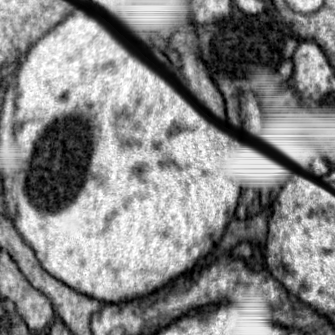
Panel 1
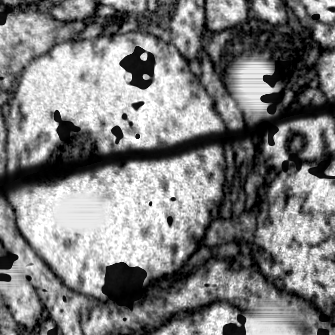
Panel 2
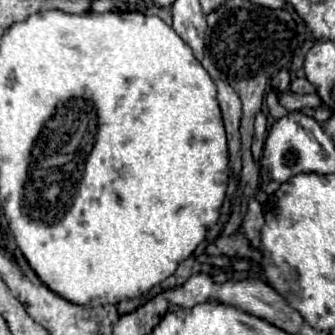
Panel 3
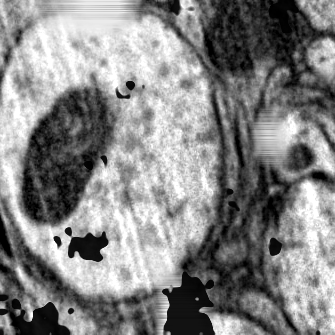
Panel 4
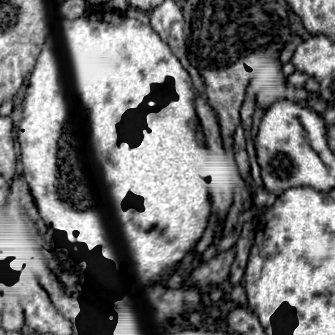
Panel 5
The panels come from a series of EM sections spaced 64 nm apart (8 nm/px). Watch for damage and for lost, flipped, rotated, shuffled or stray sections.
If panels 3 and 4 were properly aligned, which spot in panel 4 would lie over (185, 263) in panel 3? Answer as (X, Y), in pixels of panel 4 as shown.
(193, 267)

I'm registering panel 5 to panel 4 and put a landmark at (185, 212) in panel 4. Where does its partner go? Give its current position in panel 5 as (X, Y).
(166, 226)

